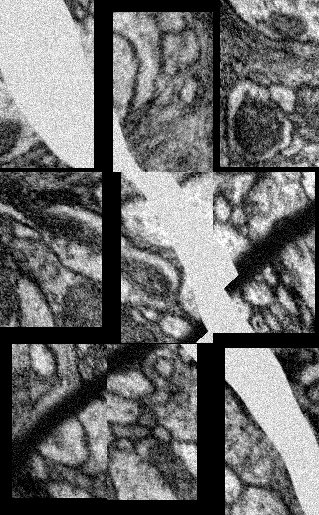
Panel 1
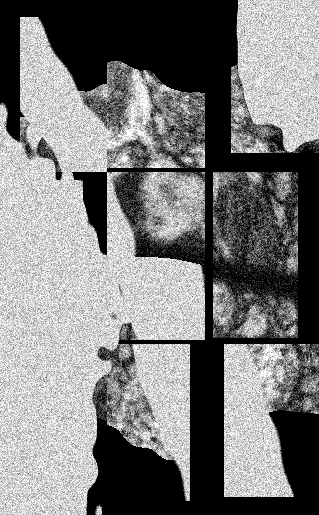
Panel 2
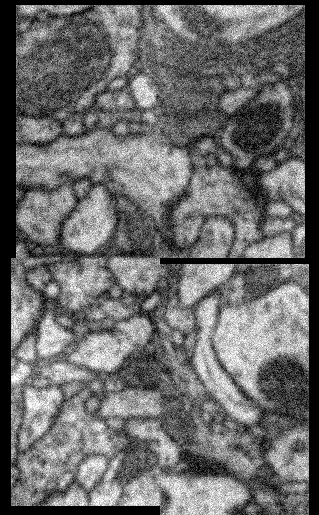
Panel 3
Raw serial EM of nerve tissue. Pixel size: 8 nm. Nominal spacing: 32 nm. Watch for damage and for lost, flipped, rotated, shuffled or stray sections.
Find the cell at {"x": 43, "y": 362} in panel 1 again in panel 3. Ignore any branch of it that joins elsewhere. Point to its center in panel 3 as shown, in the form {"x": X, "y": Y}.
{"x": 144, "y": 91}

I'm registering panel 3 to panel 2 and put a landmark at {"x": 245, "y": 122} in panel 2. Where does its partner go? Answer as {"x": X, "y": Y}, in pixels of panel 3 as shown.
{"x": 153, "y": 26}

